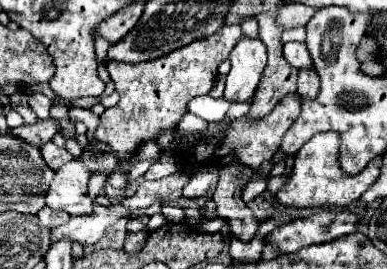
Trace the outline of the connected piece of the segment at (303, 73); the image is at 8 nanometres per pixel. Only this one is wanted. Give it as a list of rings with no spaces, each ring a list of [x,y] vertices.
[[[298,69],[298,93],[304,97],[316,97],[320,89],[320,77],[314,69]]]

